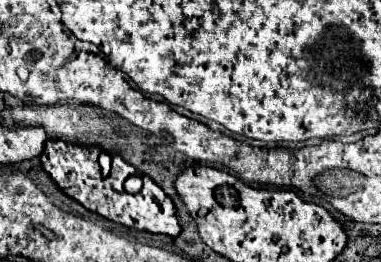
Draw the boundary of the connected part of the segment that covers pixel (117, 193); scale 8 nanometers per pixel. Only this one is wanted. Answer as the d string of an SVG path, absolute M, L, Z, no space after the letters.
M49 140L41 154L41 164L43 164L43 170L51 176L51 180L61 188L61 192L77 200L87 210L93 210L101 214L103 218L117 224L125 224L129 228L143 228L145 224L145 232L179 236L181 226L177 222L175 206L171 198L163 190L149 190L149 186L157 186L157 184L153 184L153 180L149 180L147 176L143 176L143 190L139 194L127 194L123 190L123 182L129 176L139 174L139 172L131 164L127 164L119 154L115 154L111 172L107 178L103 178L101 166L97 162L99 154L101 154L101 148L97 146L77 146L63 140Z

